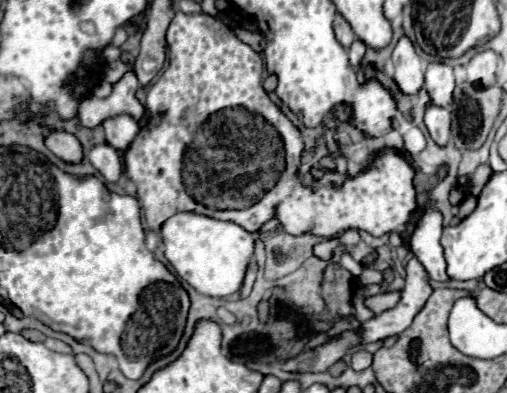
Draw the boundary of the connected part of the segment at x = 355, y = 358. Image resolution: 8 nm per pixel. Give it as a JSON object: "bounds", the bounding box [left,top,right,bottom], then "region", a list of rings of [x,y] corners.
{"bounds":[350,350,372,372],"region":[[[358,350],[358,352],[354,352],[354,354],[352,354],[350,366],[352,366],[356,372],[360,372],[360,370],[368,368],[370,364],[372,364],[372,354],[370,354],[370,352],[366,352],[366,350]]]}

